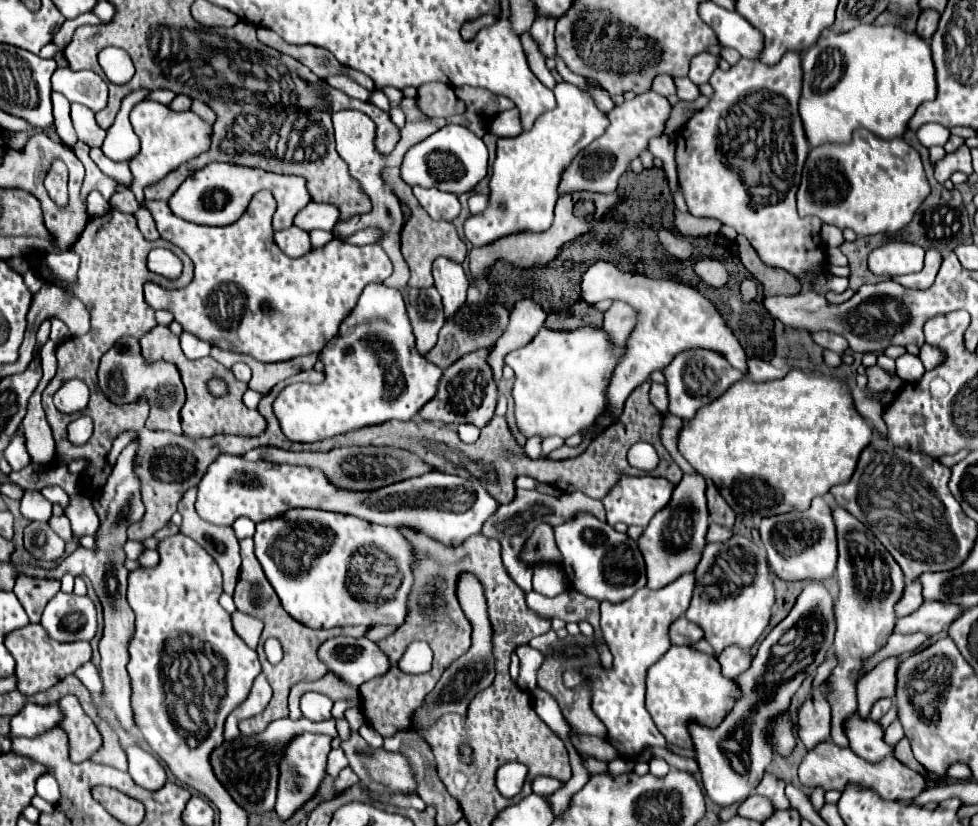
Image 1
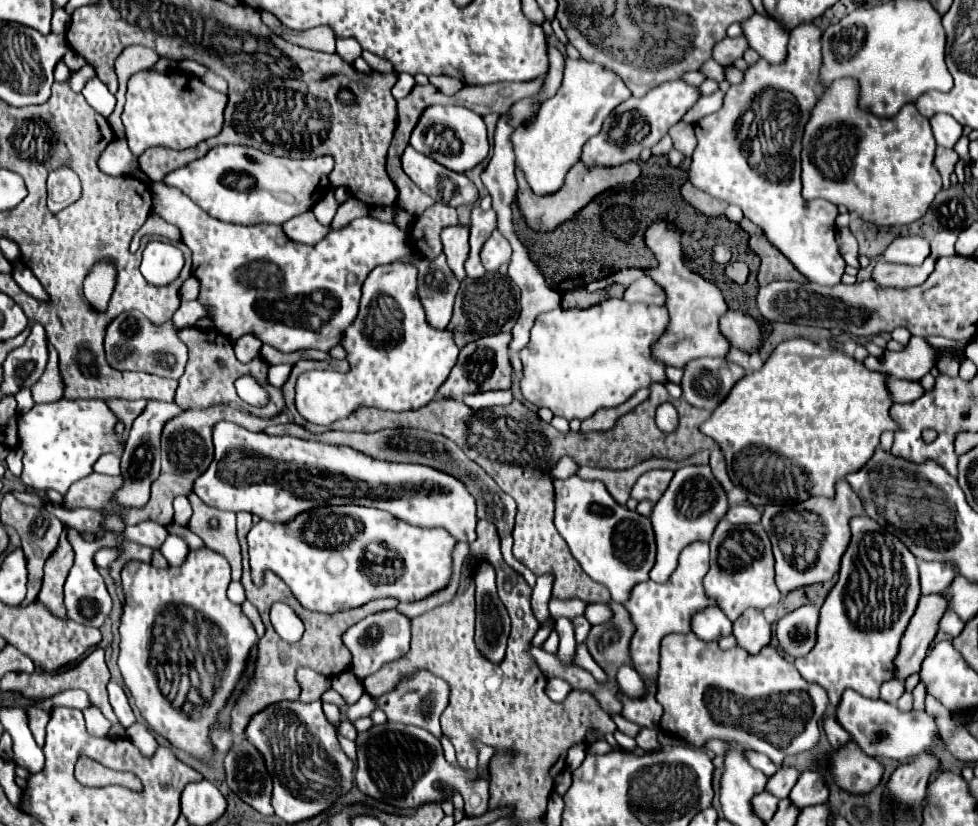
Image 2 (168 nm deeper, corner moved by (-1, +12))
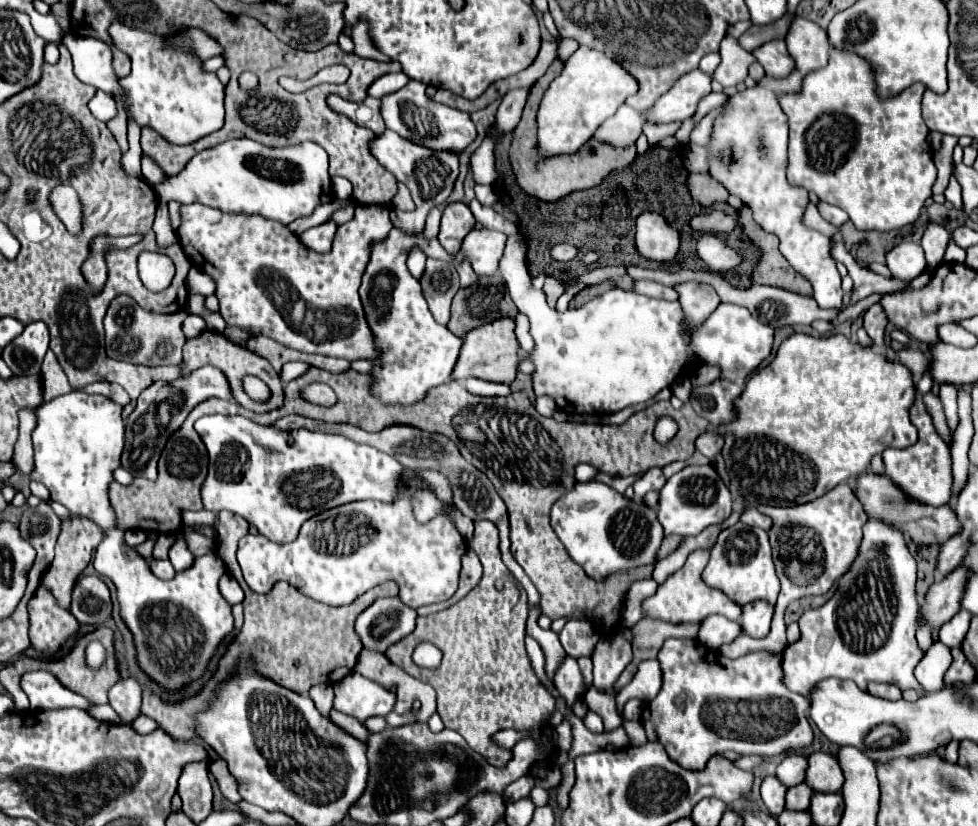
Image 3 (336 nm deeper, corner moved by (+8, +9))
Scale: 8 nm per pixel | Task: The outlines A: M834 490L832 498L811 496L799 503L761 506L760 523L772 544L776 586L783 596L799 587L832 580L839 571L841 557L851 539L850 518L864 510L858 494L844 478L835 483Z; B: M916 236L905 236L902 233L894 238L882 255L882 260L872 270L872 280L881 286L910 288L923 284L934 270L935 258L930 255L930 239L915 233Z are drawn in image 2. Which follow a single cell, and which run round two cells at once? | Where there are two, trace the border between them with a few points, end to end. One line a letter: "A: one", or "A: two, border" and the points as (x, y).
A: one
B: two, border (929, 254), (921, 263), (916, 265), (882, 260)

